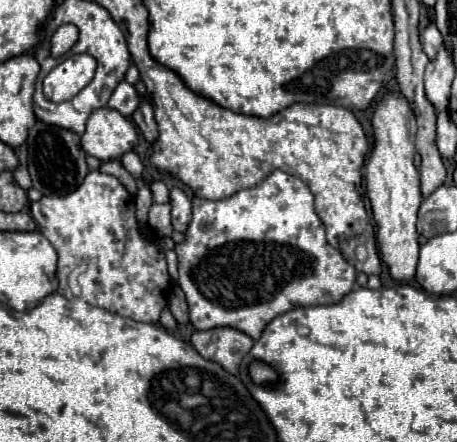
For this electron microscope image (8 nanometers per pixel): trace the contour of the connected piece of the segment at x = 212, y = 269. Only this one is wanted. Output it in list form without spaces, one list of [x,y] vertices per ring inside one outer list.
[[[273,170],[269,172],[259,184],[251,186],[251,188],[243,188],[223,200],[203,200],[203,198],[193,198],[193,218],[189,228],[185,230],[185,240],[181,244],[175,244],[175,254],[177,254],[177,270],[179,270],[179,286],[185,292],[187,298],[187,306],[189,306],[189,320],[191,326],[195,330],[211,330],[217,326],[231,326],[237,328],[241,332],[247,332],[253,340],[257,340],[263,332],[263,328],[279,314],[289,312],[291,308],[299,308],[299,306],[307,306],[307,304],[331,304],[331,300],[339,300],[339,296],[343,296],[343,292],[351,292],[351,288],[355,286],[355,268],[343,258],[343,254],[333,248],[327,238],[325,238],[325,226],[321,222],[321,218],[315,214],[313,208],[313,196],[311,190],[307,188],[305,182],[301,182],[297,176],[291,176],[283,170]]]

